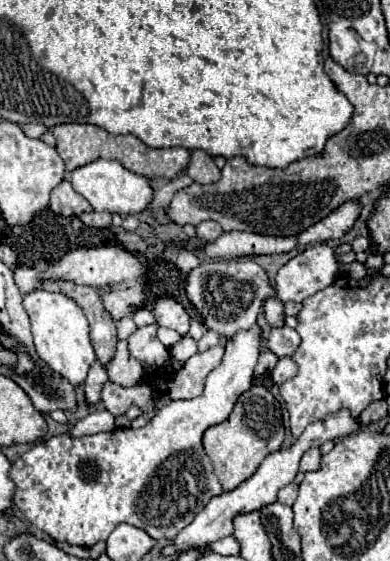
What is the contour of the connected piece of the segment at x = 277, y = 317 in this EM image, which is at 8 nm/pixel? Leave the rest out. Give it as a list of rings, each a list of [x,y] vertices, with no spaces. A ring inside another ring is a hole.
[[[267,298],[263,304],[263,314],[269,322],[269,326],[283,326],[285,314],[283,314],[283,304],[277,298]]]

